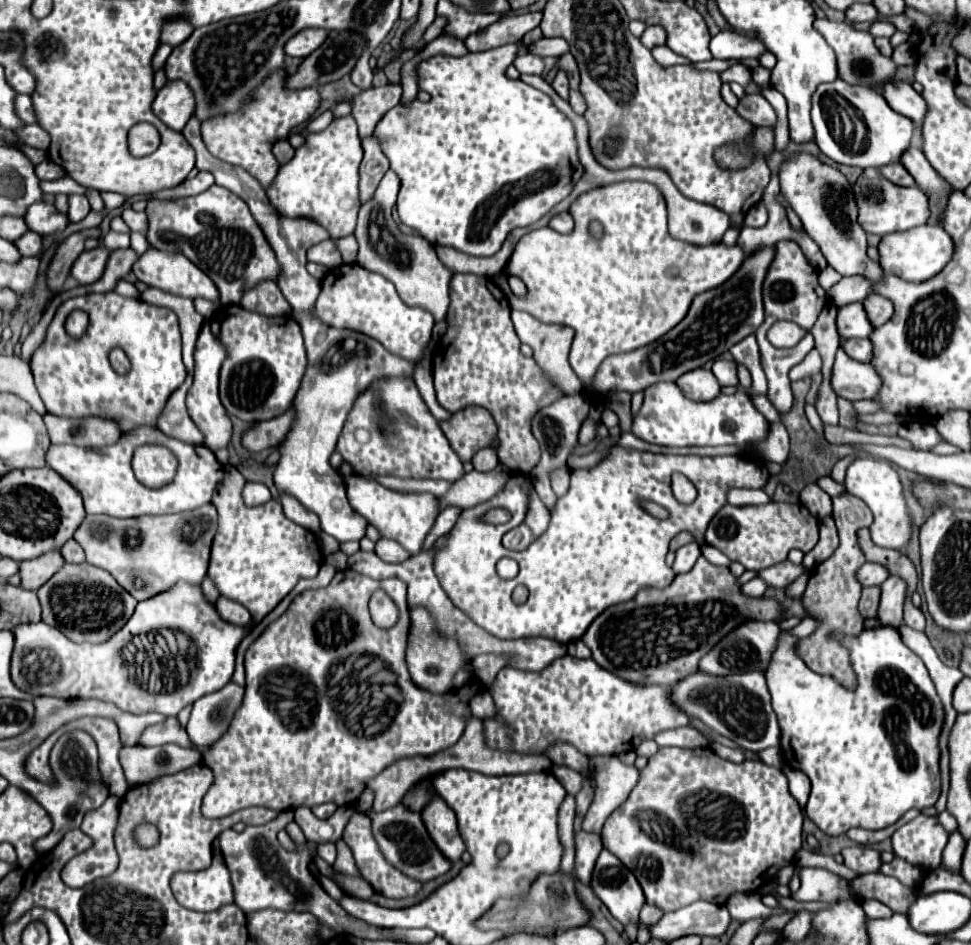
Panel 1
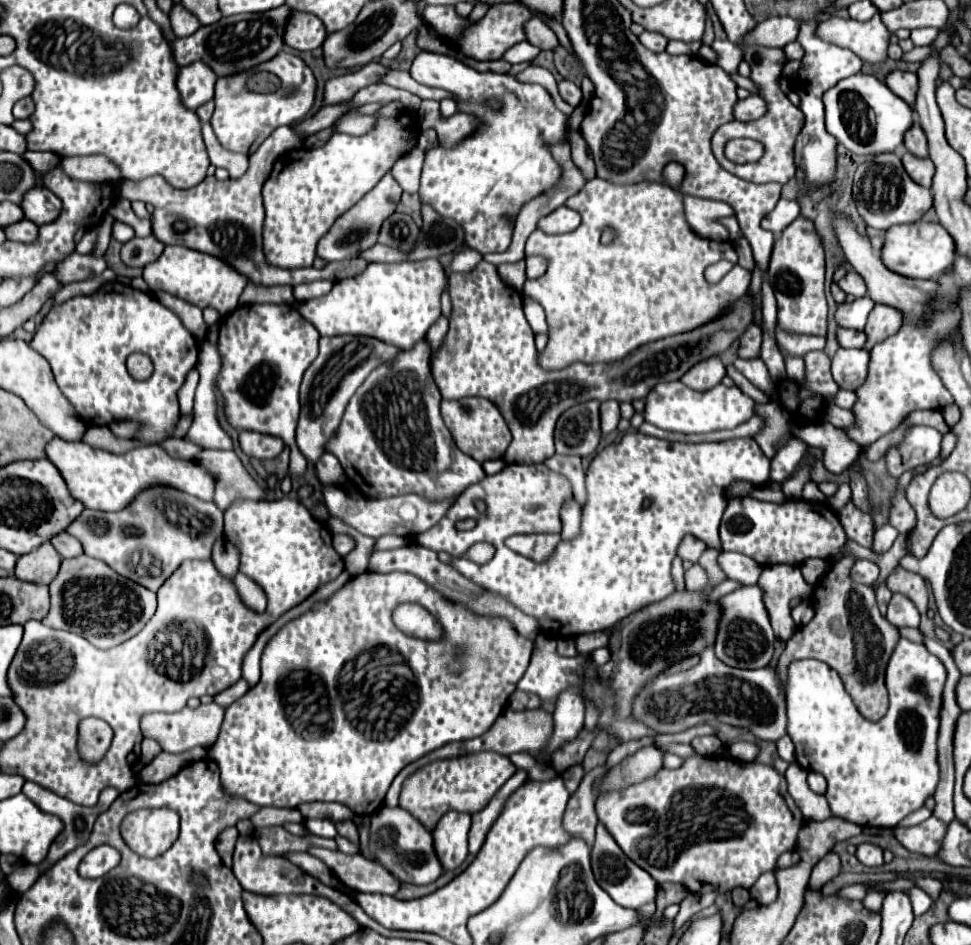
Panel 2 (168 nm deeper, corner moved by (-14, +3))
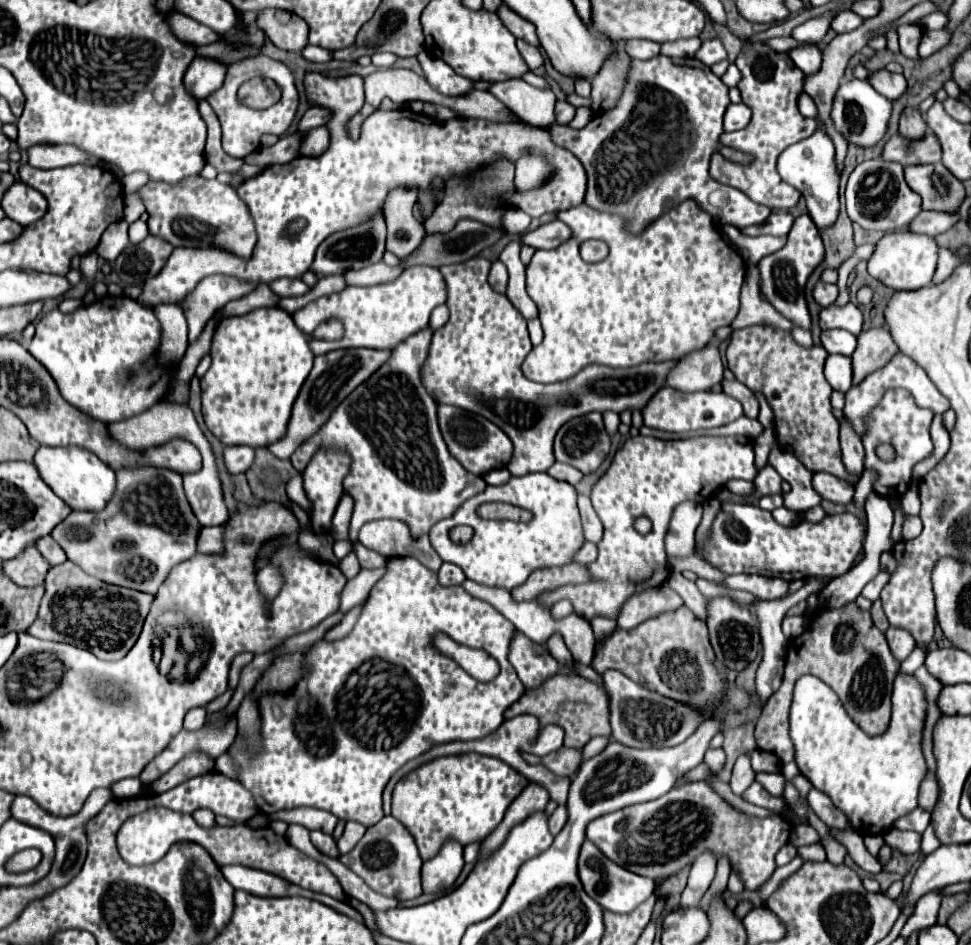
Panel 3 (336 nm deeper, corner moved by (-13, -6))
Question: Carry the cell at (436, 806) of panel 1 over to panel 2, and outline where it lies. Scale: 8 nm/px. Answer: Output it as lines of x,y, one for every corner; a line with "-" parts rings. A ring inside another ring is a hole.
449,811
439,819
433,831
433,841
443,871
453,871
465,861
469,827
471,827
471,815
467,813

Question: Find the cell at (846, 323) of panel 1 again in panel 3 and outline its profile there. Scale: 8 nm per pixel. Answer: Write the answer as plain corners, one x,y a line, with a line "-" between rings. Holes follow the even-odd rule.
848,302
842,308
828,306
828,308
822,308
822,312
820,312
820,326
822,326
822,330
842,328
842,330
848,330
854,336
858,336
860,330
862,330
862,320
864,318
862,318
860,308
854,306
852,302

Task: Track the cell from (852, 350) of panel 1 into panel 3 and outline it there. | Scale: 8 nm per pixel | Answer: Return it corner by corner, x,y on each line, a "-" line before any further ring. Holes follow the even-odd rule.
824,330
822,344
828,350
828,354
852,356
852,352
856,348
856,338
846,330

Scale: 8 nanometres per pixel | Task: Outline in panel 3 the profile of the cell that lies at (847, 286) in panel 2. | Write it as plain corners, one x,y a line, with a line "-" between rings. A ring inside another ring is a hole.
818,282
816,288
814,288
814,298
820,306
830,306
836,298
838,298
838,286
836,284
824,284
824,282

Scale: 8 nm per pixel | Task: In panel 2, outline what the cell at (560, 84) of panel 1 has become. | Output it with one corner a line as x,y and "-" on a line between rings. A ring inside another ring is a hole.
561,81
559,83
559,95
563,97
563,101
567,101
571,107
577,107
581,103
581,89
571,83
571,81

